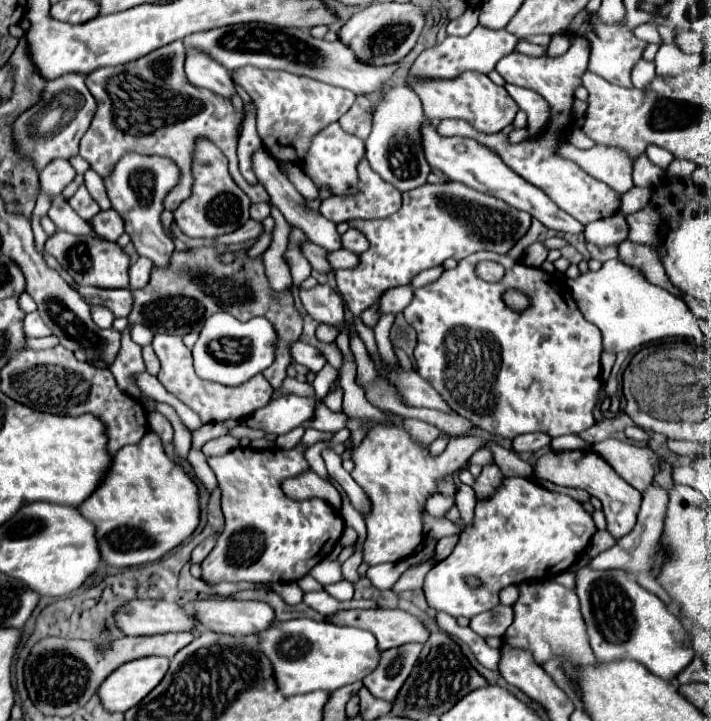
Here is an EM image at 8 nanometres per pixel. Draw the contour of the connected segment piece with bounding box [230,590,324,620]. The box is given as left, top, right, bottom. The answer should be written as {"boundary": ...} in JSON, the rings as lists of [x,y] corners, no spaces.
{"boundary":[[[240,590],[240,592],[232,594],[230,598],[236,598],[236,600],[264,600],[266,604],[270,604],[274,608],[276,618],[280,618],[280,620],[292,620],[292,618],[298,618],[298,616],[312,618],[312,620],[324,620],[322,614],[308,608],[304,602],[300,602],[296,606],[290,606],[276,592],[270,592],[270,590]]]}

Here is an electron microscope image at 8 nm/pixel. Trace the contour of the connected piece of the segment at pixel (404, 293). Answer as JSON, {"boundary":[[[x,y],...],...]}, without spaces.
{"boundary":[[[398,286],[398,288],[390,288],[388,292],[384,292],[382,300],[380,300],[380,312],[402,312],[408,302],[412,300],[412,288],[410,286]]]}

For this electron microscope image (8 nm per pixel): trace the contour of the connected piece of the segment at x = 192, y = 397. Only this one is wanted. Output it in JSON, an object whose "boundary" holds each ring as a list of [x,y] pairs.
{"boundary":[[[156,334],[152,340],[152,348],[156,352],[156,356],[160,358],[160,372],[158,372],[158,380],[162,382],[162,386],[174,394],[180,402],[184,402],[188,408],[192,408],[202,424],[208,422],[224,422],[224,420],[240,420],[246,414],[252,414],[254,410],[258,410],[260,406],[268,404],[272,398],[272,386],[270,382],[262,376],[256,374],[250,380],[238,384],[238,386],[224,386],[218,382],[210,382],[210,380],[202,380],[192,366],[192,350],[184,346],[182,336],[174,336],[174,334]]]}

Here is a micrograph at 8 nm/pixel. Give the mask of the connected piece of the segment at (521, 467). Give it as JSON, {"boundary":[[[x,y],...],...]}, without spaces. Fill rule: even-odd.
{"boundary":[[[374,426],[366,438],[352,450],[352,478],[364,488],[372,502],[370,516],[366,518],[368,536],[364,542],[364,560],[374,566],[382,562],[398,562],[414,552],[422,542],[422,520],[420,508],[426,496],[436,492],[436,480],[444,474],[458,472],[464,462],[480,448],[494,454],[494,460],[504,476],[530,476],[532,466],[514,456],[512,450],[502,448],[498,442],[484,440],[480,436],[454,436],[446,450],[438,456],[428,456],[428,450],[414,444],[404,430],[398,426]]]}

